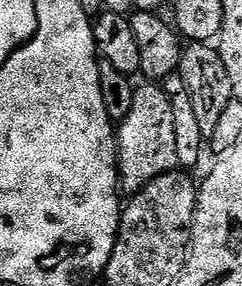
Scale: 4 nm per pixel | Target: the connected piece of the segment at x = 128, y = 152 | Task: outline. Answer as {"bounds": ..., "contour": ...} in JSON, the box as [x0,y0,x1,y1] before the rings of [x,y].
{"bounds":[118,85,179,196],"contour":[[[139,85],[134,91],[131,111],[120,122],[118,135],[118,177],[123,191],[133,196],[143,190],[156,176],[179,169],[176,156],[176,120],[172,120],[170,95],[161,85]]]}

